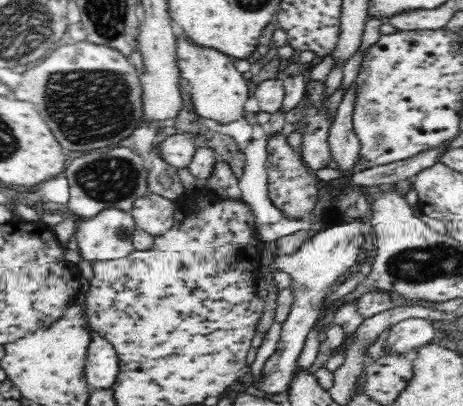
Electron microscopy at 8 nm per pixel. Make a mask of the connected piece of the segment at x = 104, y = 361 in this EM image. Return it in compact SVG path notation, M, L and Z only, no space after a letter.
M88 323L88 332L90 332L90 345L88 345L87 359L85 363L85 376L87 385L93 390L111 389L119 372L119 359L116 350L111 343L108 343L103 337L100 337L95 331L91 331Z

